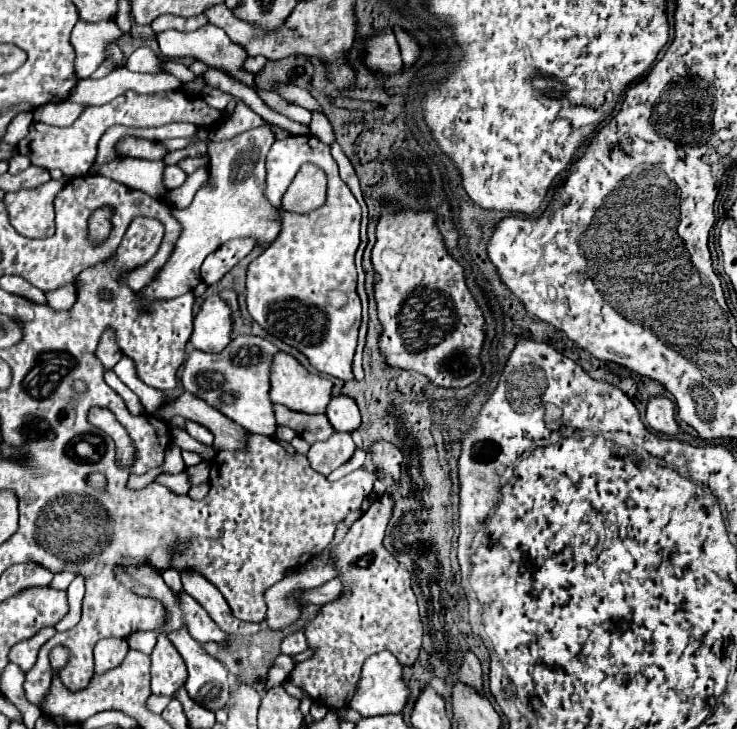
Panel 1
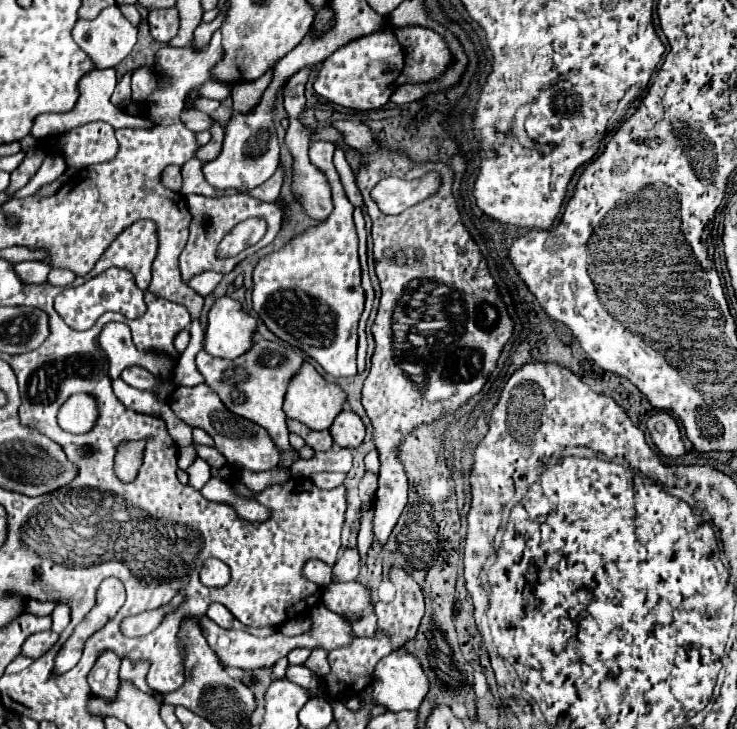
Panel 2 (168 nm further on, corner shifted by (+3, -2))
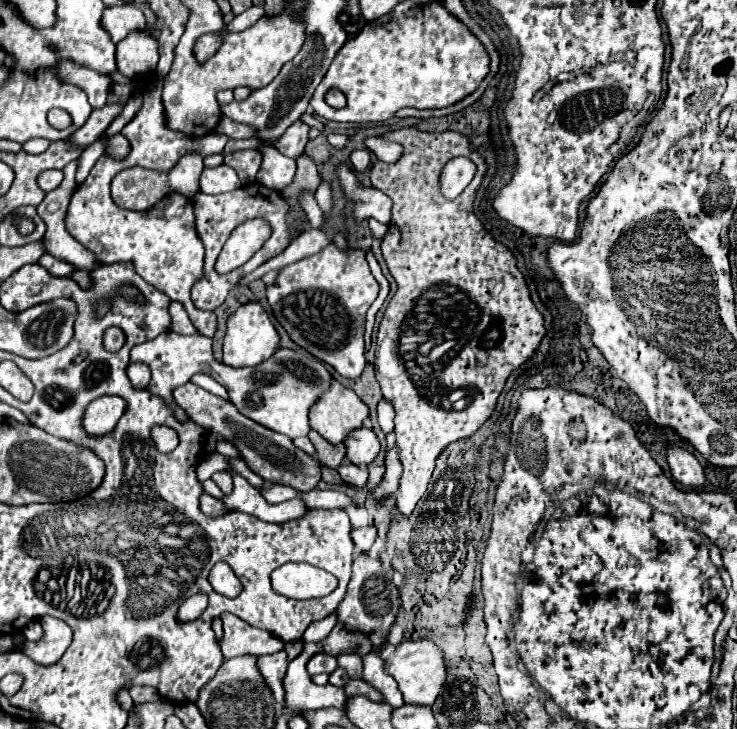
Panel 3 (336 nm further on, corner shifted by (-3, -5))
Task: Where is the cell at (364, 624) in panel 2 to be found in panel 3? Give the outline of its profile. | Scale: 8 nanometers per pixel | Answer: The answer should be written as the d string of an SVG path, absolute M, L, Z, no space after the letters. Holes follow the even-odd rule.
M418 640L418 642L404 642L400 646L384 644L384 648L378 650L380 656L384 656L386 662L386 672L396 678L400 684L400 692L404 696L404 702L408 704L422 704L422 706L432 706L434 700L438 698L444 682L446 682L446 666L444 666L444 656L442 650L436 648L434 642L430 640Z

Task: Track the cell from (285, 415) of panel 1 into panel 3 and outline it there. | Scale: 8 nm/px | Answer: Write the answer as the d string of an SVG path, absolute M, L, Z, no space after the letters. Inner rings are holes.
M310 432L308 438L312 440L316 452L318 452L318 460L328 466L328 468L338 468L344 458L346 458L346 446L344 444L330 444L328 440L324 440L318 432Z

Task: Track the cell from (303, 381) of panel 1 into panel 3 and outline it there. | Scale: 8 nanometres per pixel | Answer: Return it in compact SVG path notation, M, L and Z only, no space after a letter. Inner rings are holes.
M332 380L332 388L312 408L312 428L332 444L342 444L352 430L364 426L368 416L370 410L356 392Z

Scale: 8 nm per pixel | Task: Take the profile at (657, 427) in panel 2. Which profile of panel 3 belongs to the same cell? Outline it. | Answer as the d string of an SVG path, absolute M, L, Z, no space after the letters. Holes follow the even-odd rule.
M680 446L668 448L668 464L676 482L684 486L692 486L692 488L700 488L706 484L702 464Z

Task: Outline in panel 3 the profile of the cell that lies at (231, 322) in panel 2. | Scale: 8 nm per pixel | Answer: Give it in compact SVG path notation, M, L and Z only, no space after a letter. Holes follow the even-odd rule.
M258 302L242 304L226 324L226 338L224 338L224 364L232 368L248 368L258 366L260 362L268 360L280 348L280 336L270 322L268 314Z

